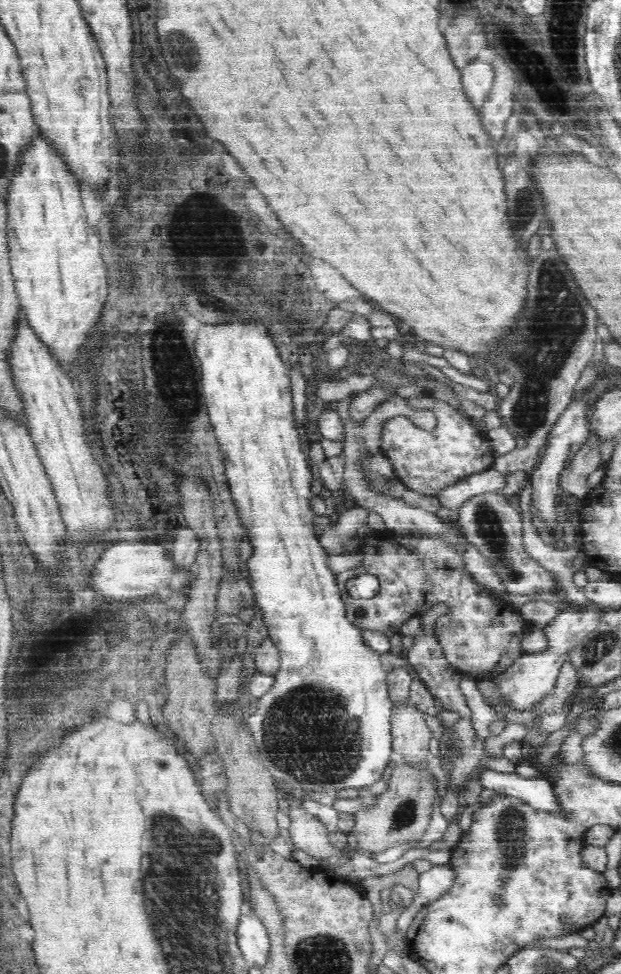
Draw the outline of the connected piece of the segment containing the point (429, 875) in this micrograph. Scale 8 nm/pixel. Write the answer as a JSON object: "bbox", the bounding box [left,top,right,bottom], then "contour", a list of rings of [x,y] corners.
{"bbox":[398,864,454,926],"contour":[[[436,864],[430,870],[422,872],[419,877],[418,890],[413,892],[412,902],[407,906],[402,916],[398,919],[398,926],[409,926],[415,912],[422,909],[424,905],[442,896],[446,890],[450,890],[454,875],[447,864]]]}

